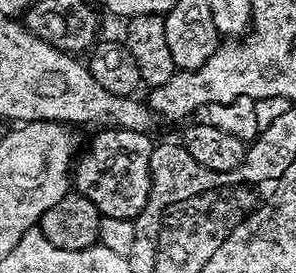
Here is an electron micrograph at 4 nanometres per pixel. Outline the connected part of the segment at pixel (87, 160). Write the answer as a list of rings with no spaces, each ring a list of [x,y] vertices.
[[[100,129],[87,154],[80,153],[73,166],[73,186],[84,194],[105,218],[138,218],[151,191],[151,154],[156,143],[141,130]]]

